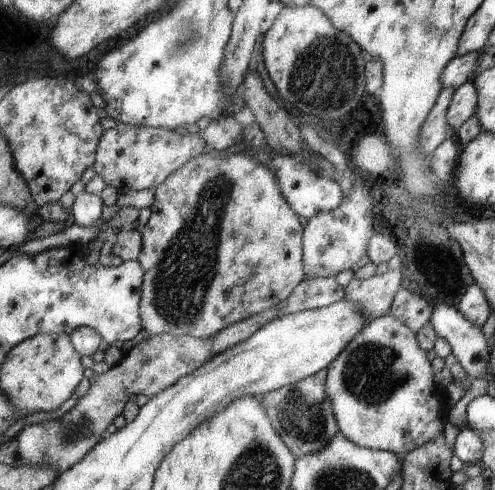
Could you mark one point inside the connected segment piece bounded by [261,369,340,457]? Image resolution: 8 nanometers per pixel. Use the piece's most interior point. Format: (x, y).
(304, 427)

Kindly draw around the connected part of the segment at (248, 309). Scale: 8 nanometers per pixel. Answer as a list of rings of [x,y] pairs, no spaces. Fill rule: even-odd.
[[[212,152],[202,153],[191,158],[177,171],[167,176],[164,182],[154,188],[154,200],[150,210],[151,216],[147,225],[141,230],[144,243],[138,258],[138,262],[144,269],[143,287],[139,302],[143,334],[159,335],[166,333],[173,337],[190,335],[199,339],[210,338],[222,331],[223,328],[230,327],[231,324],[250,319],[251,316],[258,315],[259,312],[266,311],[276,307],[280,302],[284,302],[304,278],[305,268],[302,268],[304,266],[302,264],[302,224],[300,224],[294,209],[283,196],[282,190],[279,188],[278,178],[272,176],[272,172],[266,165],[255,161],[246,152],[233,154],[230,158],[221,158],[219,154],[213,154]]]

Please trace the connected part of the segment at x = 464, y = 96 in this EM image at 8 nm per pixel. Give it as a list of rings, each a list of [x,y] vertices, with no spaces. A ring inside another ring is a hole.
[[[470,81],[459,86],[451,98],[446,118],[451,131],[463,126],[472,116],[477,107],[476,87]]]

